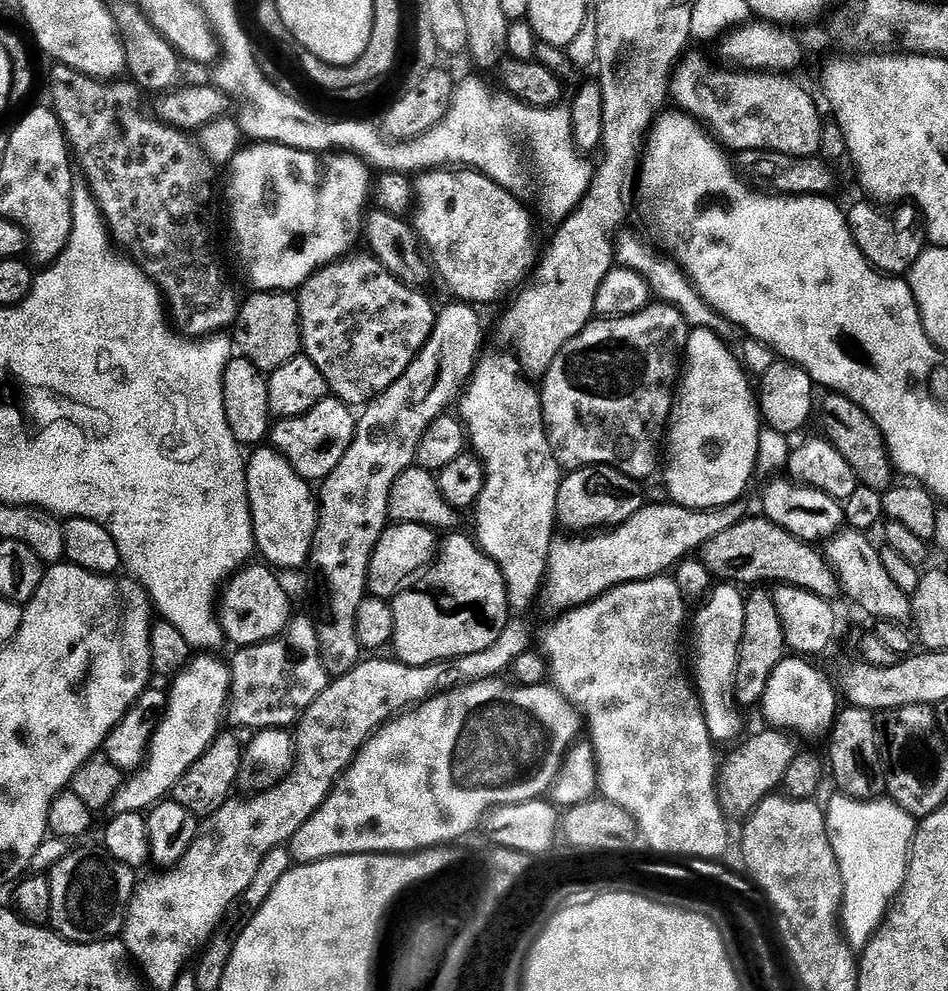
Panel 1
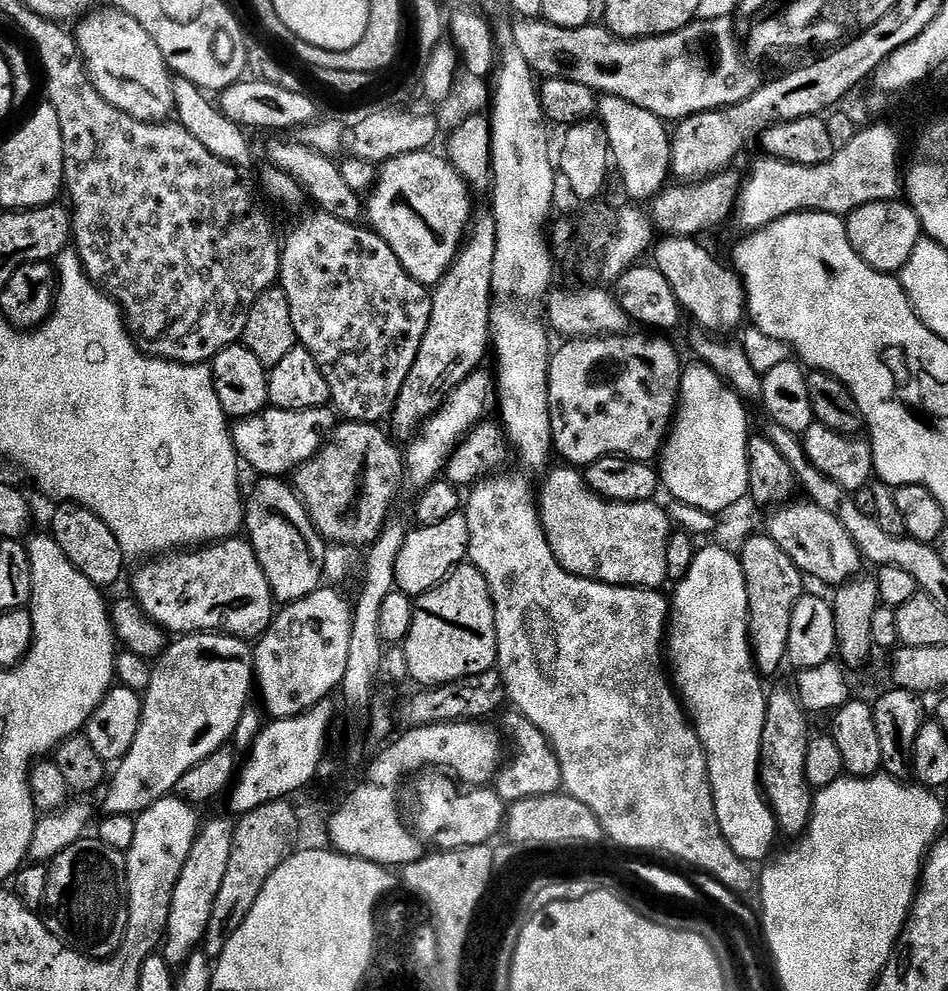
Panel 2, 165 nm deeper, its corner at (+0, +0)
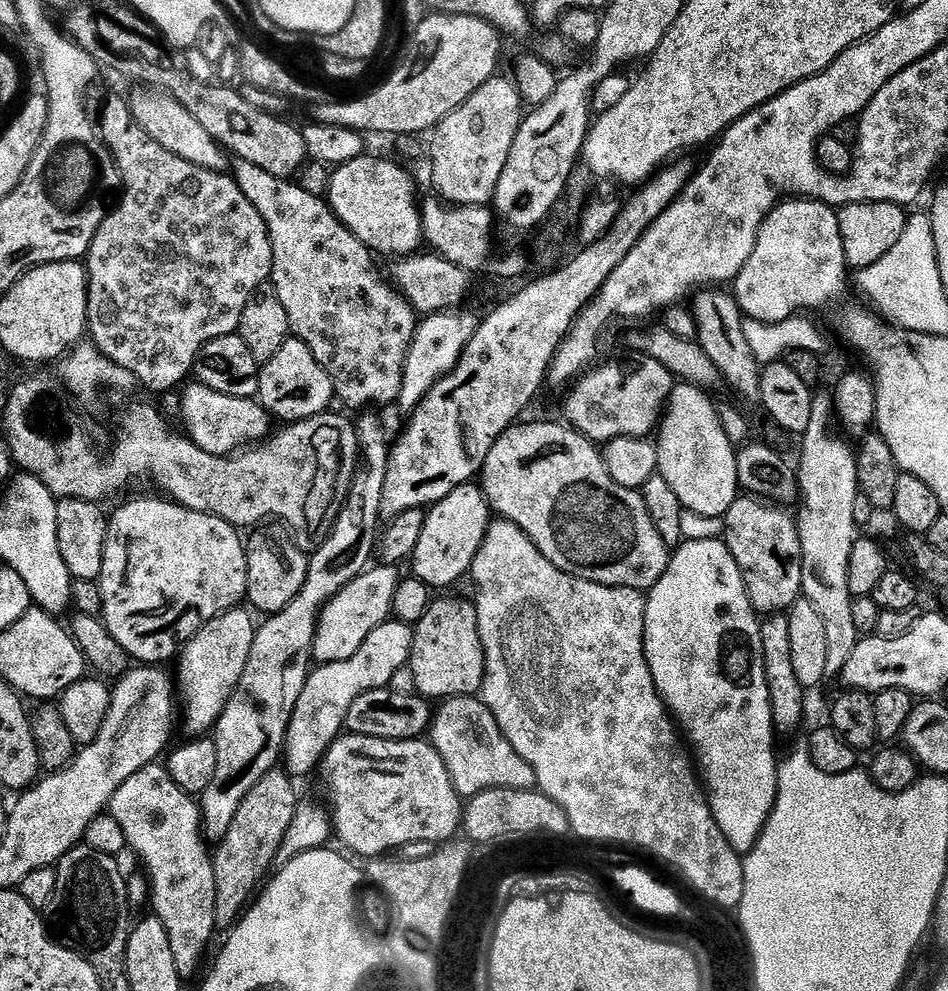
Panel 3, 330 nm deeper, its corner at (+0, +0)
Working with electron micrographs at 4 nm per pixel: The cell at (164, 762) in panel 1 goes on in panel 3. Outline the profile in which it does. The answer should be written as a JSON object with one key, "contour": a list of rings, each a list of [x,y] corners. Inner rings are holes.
{"contour":[[[247,607],[231,608],[229,612],[223,612],[218,618],[206,622],[194,638],[180,649],[178,661],[180,665],[174,671],[174,684],[178,689],[178,700],[182,705],[182,724],[192,731],[196,738],[211,733],[216,727],[218,718],[226,710],[238,682],[242,678],[242,670],[246,670],[246,658],[250,658],[250,646],[254,646],[254,634],[258,627],[257,621],[252,621],[253,613]]]}

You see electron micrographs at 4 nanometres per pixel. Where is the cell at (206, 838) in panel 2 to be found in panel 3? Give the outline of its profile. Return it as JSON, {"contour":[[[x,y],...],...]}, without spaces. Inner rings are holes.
{"contour":[[[364,416],[357,419],[355,425],[362,467],[350,481],[348,498],[336,525],[320,549],[311,553],[306,582],[294,602],[281,612],[269,615],[265,619],[268,621],[257,627],[250,658],[246,658],[246,670],[242,670],[242,678],[216,723],[214,739],[218,746],[218,766],[214,769],[214,782],[206,786],[204,795],[198,800],[202,831],[209,841],[219,842],[223,838],[246,794],[250,794],[256,783],[281,763],[294,706],[298,706],[298,698],[302,698],[302,690],[314,664],[312,647],[320,611],[350,581],[358,578],[373,559],[382,528],[380,507],[382,490],[386,486],[390,439],[383,422],[376,416]]]}

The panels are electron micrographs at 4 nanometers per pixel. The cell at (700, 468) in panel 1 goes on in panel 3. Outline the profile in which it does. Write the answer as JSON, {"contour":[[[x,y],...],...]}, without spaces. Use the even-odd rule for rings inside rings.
{"contour":[[[677,383],[662,412],[654,443],[658,454],[658,474],[670,482],[674,494],[689,512],[723,518],[738,495],[737,449],[726,438],[717,405],[707,391],[693,384]]]}

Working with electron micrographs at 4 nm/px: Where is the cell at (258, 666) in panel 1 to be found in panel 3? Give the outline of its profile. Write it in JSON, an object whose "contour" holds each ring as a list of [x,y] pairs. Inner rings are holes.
{"contour":[[[372,566],[361,572],[358,578],[350,581],[332,601],[320,611],[320,621],[316,627],[316,641],[312,647],[312,655],[317,665],[330,662],[346,662],[358,654],[362,642],[370,638],[371,632],[380,624],[385,624],[392,616],[392,607],[396,601],[396,594],[400,590],[402,576],[392,566]]]}

